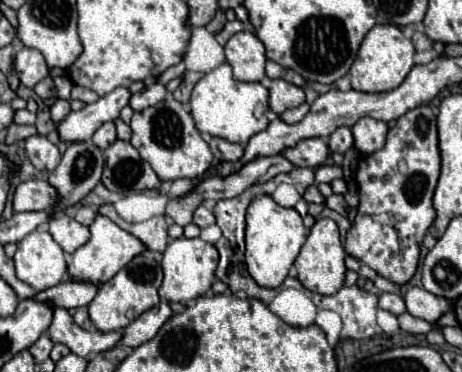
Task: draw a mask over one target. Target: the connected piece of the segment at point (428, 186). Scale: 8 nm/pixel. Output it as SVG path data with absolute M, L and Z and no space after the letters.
M422 104L398 118L396 126L390 128L386 146L374 154L360 156L358 158L358 170L356 170L356 182L360 192L360 206L358 216L346 234L344 250L366 262L376 274L388 278L396 284L406 284L418 266L420 256L420 244L428 230L428 226L434 220L434 208L432 208L432 194L436 188L440 176L440 150L438 150L438 132L436 132L436 116L430 106Z

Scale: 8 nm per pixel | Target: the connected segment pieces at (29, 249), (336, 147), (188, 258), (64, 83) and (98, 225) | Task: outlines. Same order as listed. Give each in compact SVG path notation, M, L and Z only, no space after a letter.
M38 228L18 242L14 264L16 276L34 290L44 290L62 282L66 272L64 252L56 246L46 228Z
M342 126L342 128L336 128L332 132L332 136L328 138L328 146L332 152L340 152L344 154L346 150L350 150L354 146L354 138L352 138L352 130L348 126Z
M202 238L170 240L162 258L164 282L160 286L160 298L168 302L186 302L204 296L214 282L216 264L218 264L218 250L214 248L214 244L208 244Z
M66 76L52 78L56 87L57 95L64 100L70 100L70 92L73 82Z
M98 214L94 218L94 222L90 224L90 234L92 234L90 240L74 252L74 260L68 266L74 280L90 280L100 286L100 284L108 282L118 270L122 270L132 258L136 258L138 254L142 254L146 250L144 242L140 242L136 236L132 236L126 230L122 230L120 226L116 226L110 218L104 218L102 214Z

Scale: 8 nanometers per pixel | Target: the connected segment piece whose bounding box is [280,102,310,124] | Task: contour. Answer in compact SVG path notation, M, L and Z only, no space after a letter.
M304 102L304 104L300 104L300 106L292 108L292 110L286 110L284 114L280 114L280 118L284 122L288 122L288 124L294 124L294 122L300 122L308 114L308 110L310 110L310 106L308 106L308 102Z

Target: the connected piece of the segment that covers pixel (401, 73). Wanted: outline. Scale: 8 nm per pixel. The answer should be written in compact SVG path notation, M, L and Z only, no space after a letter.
M382 24L382 26L374 26L362 40L358 56L348 72L348 78L350 78L354 90L388 92L388 90L394 90L396 86L400 86L400 82L408 76L412 66L414 66L412 42L402 34L400 28L396 28L392 24Z

